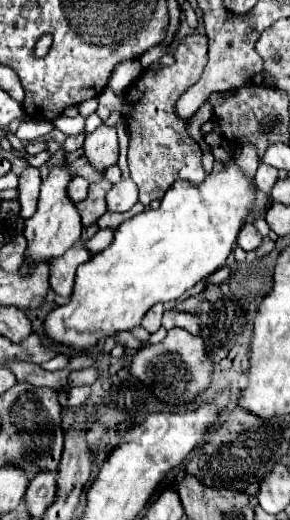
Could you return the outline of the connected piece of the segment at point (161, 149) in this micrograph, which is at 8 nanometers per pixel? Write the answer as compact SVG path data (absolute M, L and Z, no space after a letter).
M195 33L181 39L175 53L175 63L163 67L163 73L155 77L143 73L139 77L139 83L131 87L129 99L127 97L119 99L109 89L103 89L103 93L99 95L99 107L97 107L99 117L109 117L113 109L119 109L121 115L129 119L129 133L131 133L129 169L131 169L131 179L139 187L139 201L143 203L145 209L151 207L149 203L153 199L161 199L177 179L189 179L199 183L207 175L201 167L199 143L195 143L187 135L187 121L179 119L173 109L175 101L179 99L179 93L183 93L183 89L199 81L199 73L203 73L205 63L207 63L207 35Z

